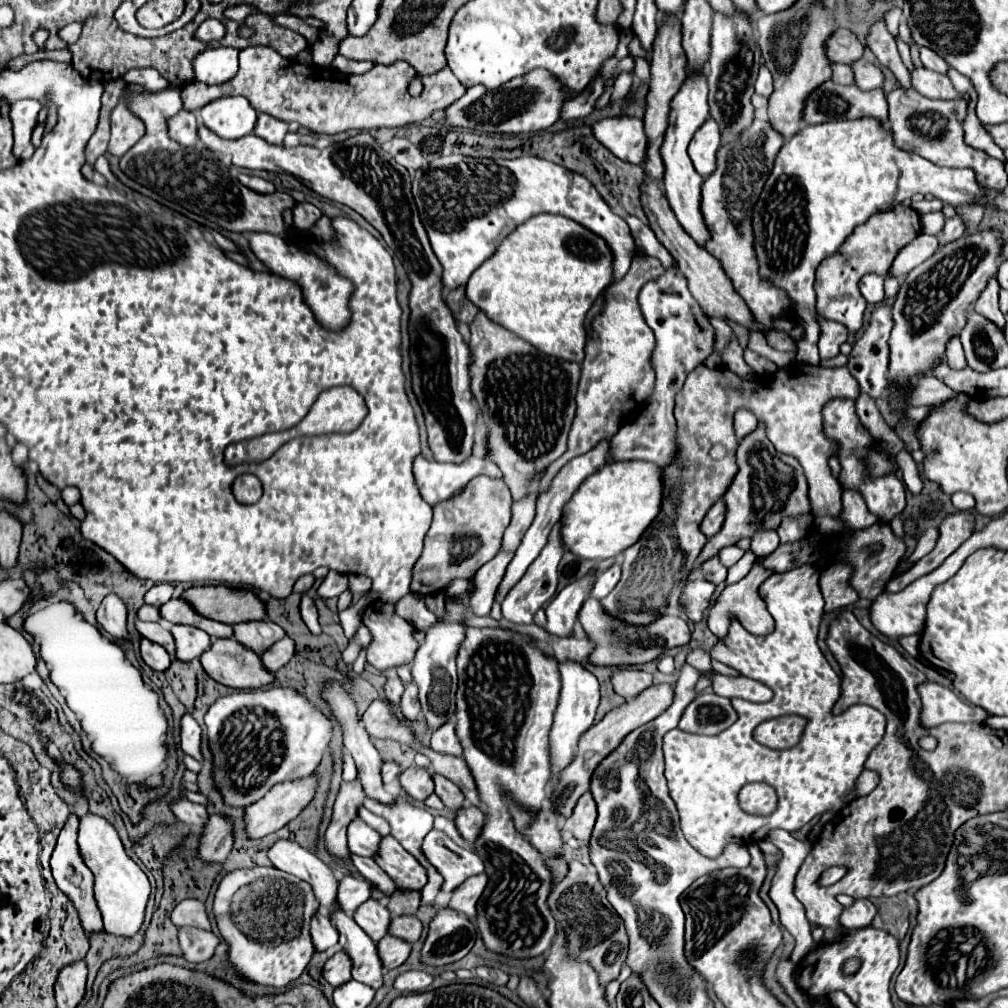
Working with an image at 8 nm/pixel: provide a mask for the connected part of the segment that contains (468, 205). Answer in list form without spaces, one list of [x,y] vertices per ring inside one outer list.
[[[452,154],[420,168],[412,180],[412,194],[432,250],[444,268],[442,284],[446,290],[464,286],[470,274],[496,252],[504,236],[542,212],[572,218],[600,236],[612,252],[612,282],[626,276],[634,256],[636,244],[634,238],[630,238],[626,220],[612,212],[584,176],[548,160],[532,156],[490,160]]]

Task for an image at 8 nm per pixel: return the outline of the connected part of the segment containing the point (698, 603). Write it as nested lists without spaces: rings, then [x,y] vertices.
[[[694,576],[682,598],[680,598],[680,604],[682,604],[682,610],[684,614],[692,620],[692,622],[700,622],[704,618],[704,612],[708,610],[710,606],[710,600],[712,600],[712,594],[714,594],[716,586],[708,580],[702,580],[702,576]]]

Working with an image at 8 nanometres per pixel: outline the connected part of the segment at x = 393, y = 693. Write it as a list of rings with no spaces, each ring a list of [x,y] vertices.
[[[388,680],[386,686],[384,686],[384,692],[386,692],[386,700],[390,704],[398,704],[400,702],[400,696],[404,692],[404,684],[402,680]]]

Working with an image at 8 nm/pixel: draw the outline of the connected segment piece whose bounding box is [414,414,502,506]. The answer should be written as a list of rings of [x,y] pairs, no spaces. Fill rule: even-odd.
[[[479,414],[475,423],[475,435],[474,435],[474,447],[473,454],[470,458],[464,460],[464,464],[440,464],[440,462],[430,462],[430,460],[424,460],[422,456],[418,456],[414,460],[414,476],[418,480],[418,488],[422,492],[422,496],[426,498],[426,502],[430,506],[434,506],[436,502],[452,496],[454,492],[458,492],[460,488],[464,488],[476,474],[486,474],[490,478],[502,478],[502,472],[496,464],[490,464],[490,460],[484,460],[482,458],[483,452],[483,440],[486,426],[484,424],[484,418],[482,414]]]

